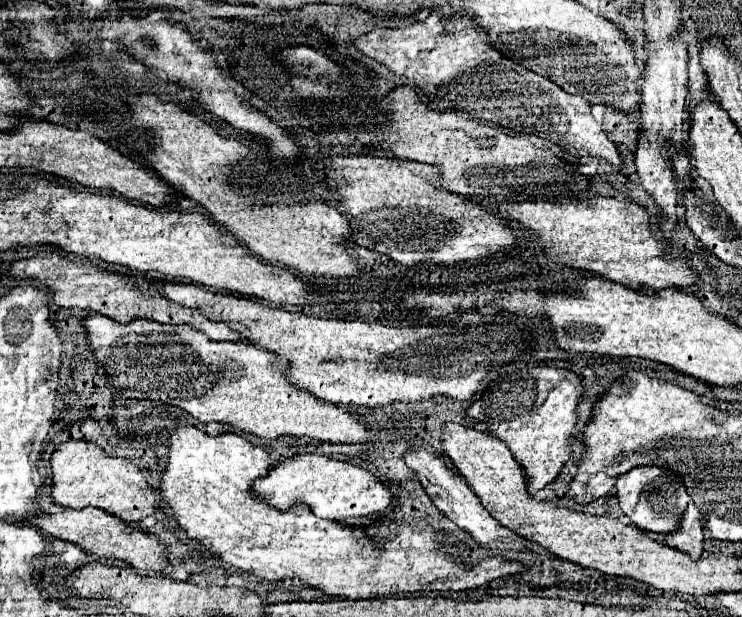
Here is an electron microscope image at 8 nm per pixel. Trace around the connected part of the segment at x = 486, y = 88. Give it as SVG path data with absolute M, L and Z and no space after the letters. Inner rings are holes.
M432 12L430 20L414 22L410 28L376 28L356 38L354 46L394 74L412 78L436 110L470 112L470 116L502 128L550 140L576 158L596 156L612 166L622 166L616 144L594 120L588 100L568 94L548 78L504 58L488 46L488 34L468 18L454 16L444 22L442 12Z

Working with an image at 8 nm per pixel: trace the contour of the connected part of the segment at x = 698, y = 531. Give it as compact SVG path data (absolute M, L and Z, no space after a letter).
M694 502L688 504L686 514L682 514L680 528L674 534L666 534L666 546L682 550L690 558L698 560L704 552L704 526L702 526L702 512Z

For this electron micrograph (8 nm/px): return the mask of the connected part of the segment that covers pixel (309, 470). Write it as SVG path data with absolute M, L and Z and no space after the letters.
M302 454L280 460L268 472L268 476L256 478L252 492L282 512L290 510L290 506L294 504L304 502L314 512L314 516L324 520L342 520L348 516L368 516L374 512L384 512L392 502L390 490L366 468L318 454Z

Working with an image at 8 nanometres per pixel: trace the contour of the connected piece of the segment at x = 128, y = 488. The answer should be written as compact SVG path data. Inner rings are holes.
M66 442L56 446L50 456L52 490L50 498L64 508L96 506L120 518L122 522L136 522L150 516L158 508L156 494L146 484L142 472L128 458L110 458L90 442Z

